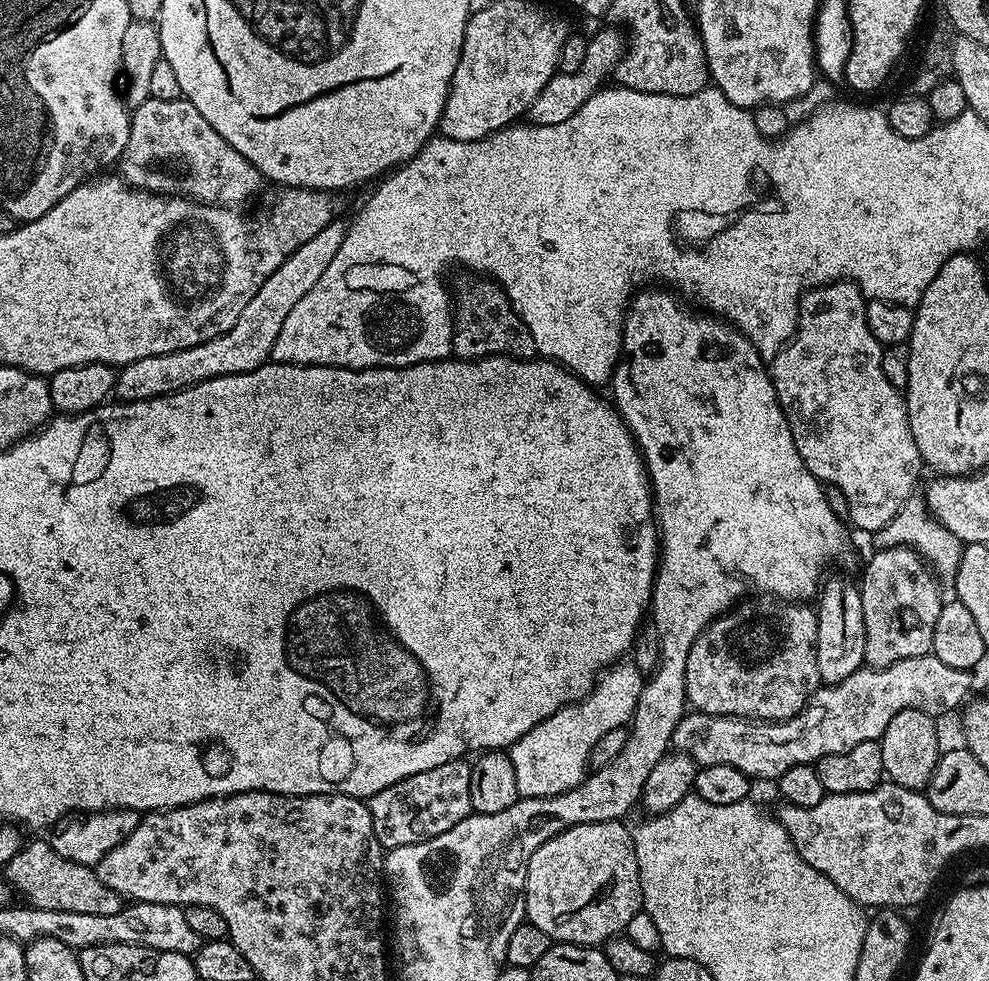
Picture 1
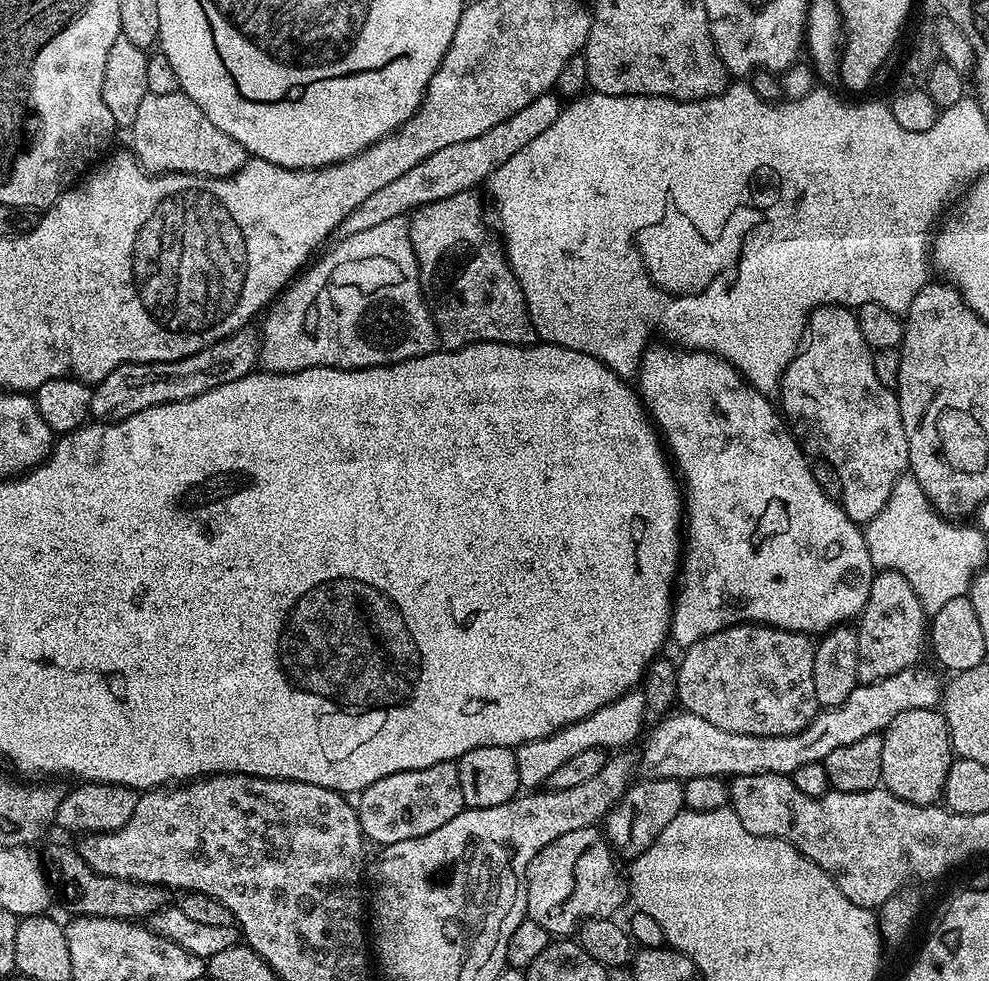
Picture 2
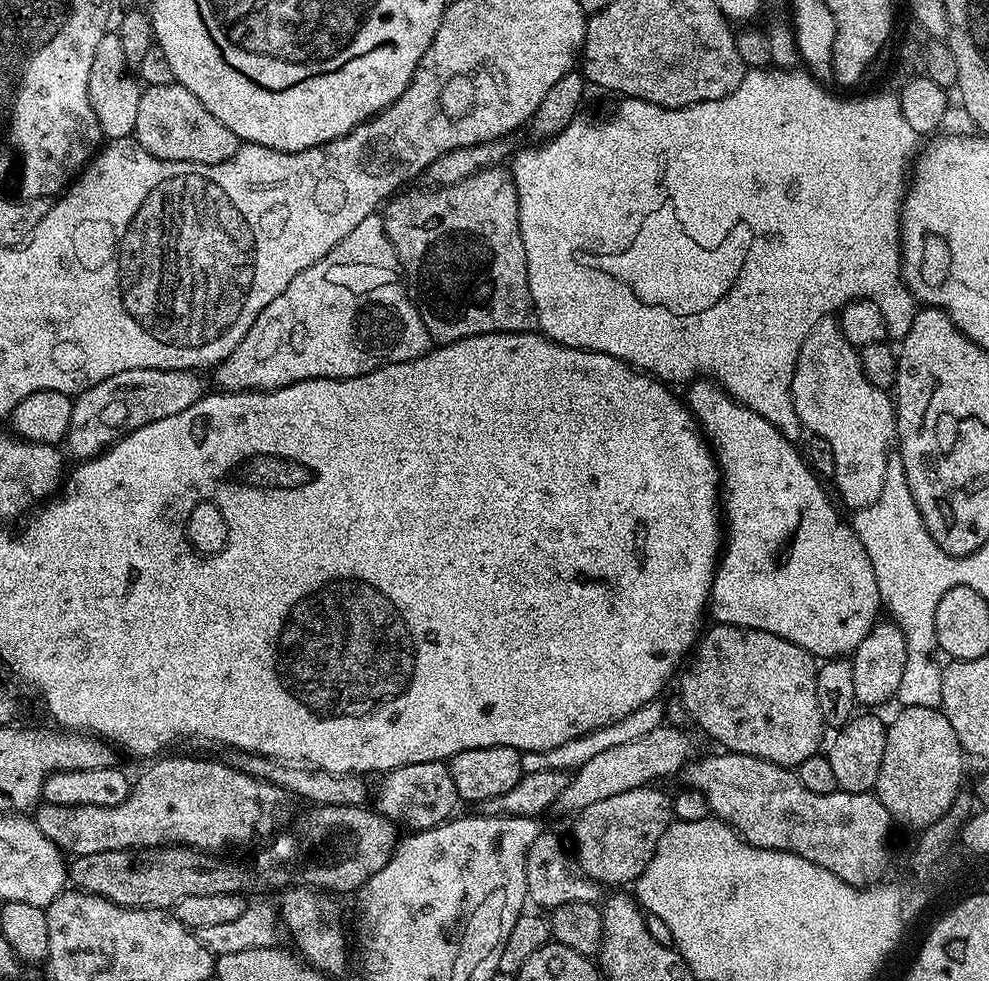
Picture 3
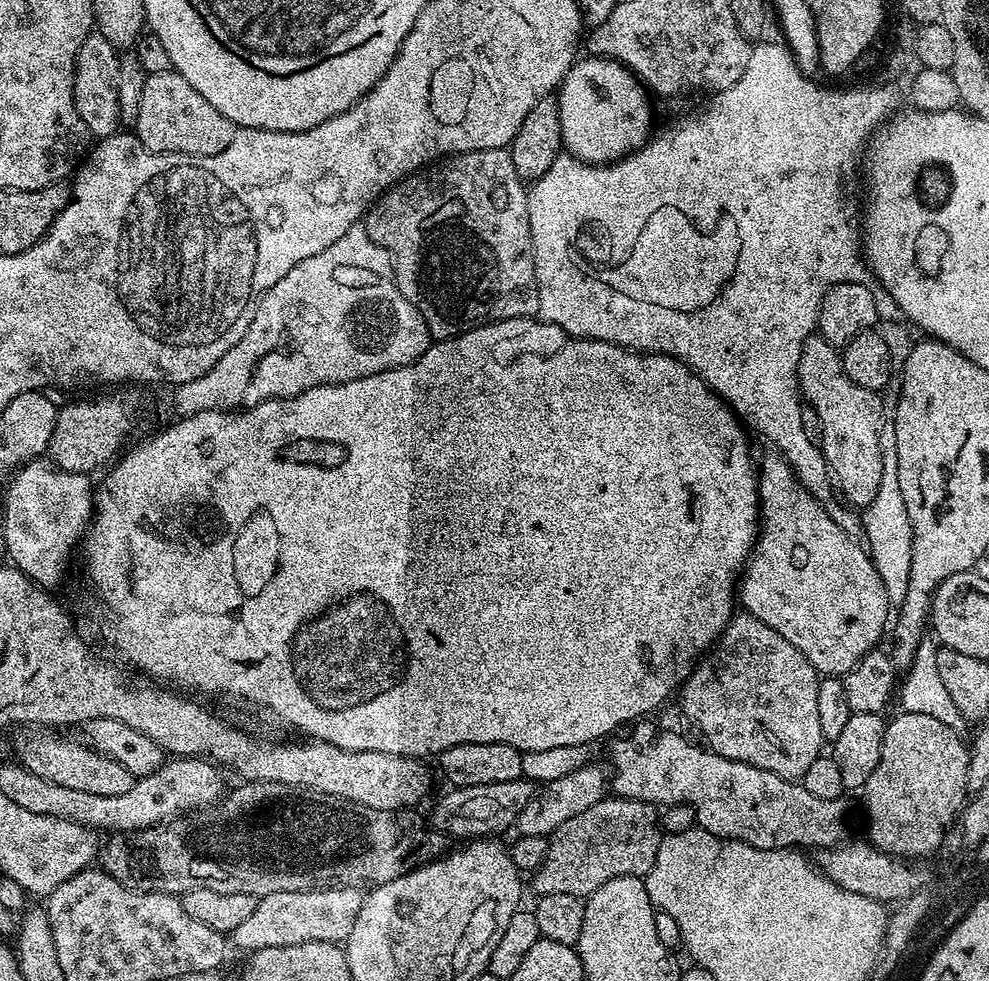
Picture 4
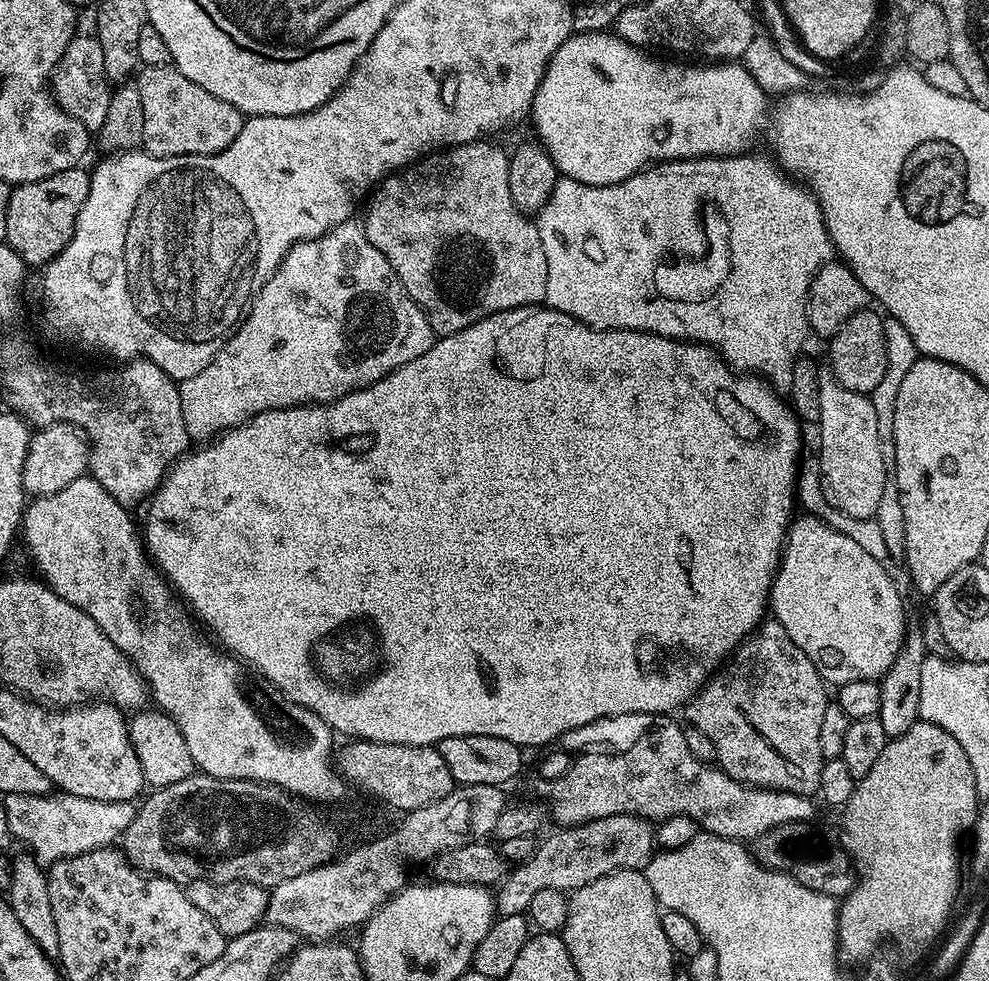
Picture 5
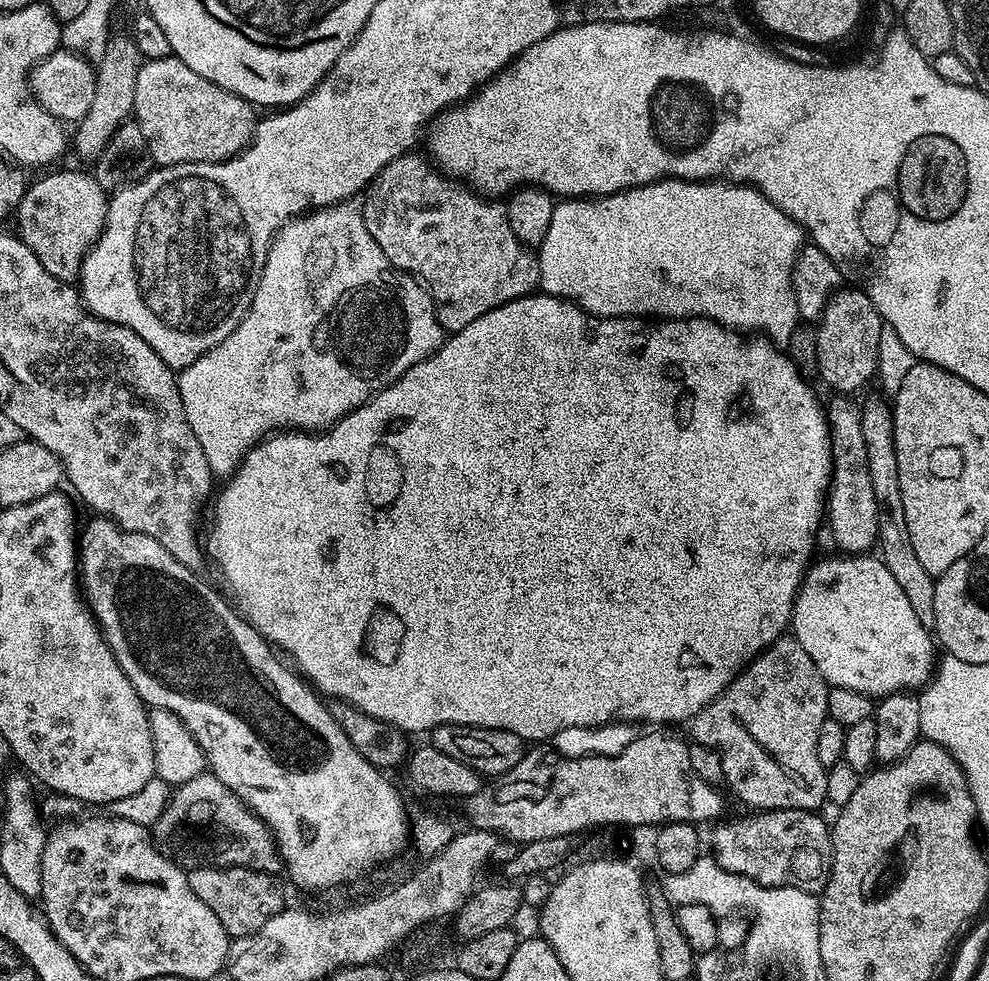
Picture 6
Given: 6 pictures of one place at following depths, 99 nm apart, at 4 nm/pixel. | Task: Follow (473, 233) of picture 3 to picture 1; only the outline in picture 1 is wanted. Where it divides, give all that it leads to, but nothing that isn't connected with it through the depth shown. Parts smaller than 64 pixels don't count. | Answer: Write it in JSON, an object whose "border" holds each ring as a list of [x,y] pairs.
{"border":[[[488,278],[464,288],[454,300],[452,326],[452,356],[461,360],[480,360],[483,356],[507,354],[528,358],[536,352],[536,343],[530,330],[512,306],[507,292]]]}

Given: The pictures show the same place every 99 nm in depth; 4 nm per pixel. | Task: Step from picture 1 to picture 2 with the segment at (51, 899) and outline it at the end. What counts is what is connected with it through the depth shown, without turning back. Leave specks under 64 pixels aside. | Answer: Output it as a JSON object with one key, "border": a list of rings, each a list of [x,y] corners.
{"border":[[[64,844],[50,845],[48,860],[46,856],[46,868],[58,892],[58,887],[60,887],[65,902],[70,907],[76,908],[72,910],[82,916],[97,916],[98,918],[114,918],[115,920],[136,922],[141,918],[151,917],[152,913],[160,911],[169,903],[169,893],[156,884],[139,884],[133,880],[110,878],[92,872],[82,863],[80,853],[75,847],[67,848]]]}

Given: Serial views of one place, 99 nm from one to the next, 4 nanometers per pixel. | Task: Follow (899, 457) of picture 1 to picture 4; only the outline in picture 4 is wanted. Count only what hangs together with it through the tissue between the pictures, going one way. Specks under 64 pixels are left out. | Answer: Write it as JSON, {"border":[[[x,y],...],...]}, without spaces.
{"border":[[[819,334],[808,336],[802,346],[798,378],[801,397],[809,409],[816,408],[816,416],[820,419],[818,440],[826,462],[832,468],[839,495],[857,509],[867,508],[870,502],[874,502],[882,478],[882,450],[878,450],[881,397],[870,389],[855,385],[847,377],[841,353]]]}

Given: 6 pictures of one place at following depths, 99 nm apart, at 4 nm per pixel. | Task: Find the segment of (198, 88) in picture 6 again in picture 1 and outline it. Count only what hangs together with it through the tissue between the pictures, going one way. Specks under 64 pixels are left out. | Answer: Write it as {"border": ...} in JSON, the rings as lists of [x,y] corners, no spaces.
{"border":[[[149,98],[131,117],[130,138],[118,161],[125,184],[142,192],[182,196],[213,206],[241,206],[262,185],[260,171],[242,158],[188,100],[162,102]]]}

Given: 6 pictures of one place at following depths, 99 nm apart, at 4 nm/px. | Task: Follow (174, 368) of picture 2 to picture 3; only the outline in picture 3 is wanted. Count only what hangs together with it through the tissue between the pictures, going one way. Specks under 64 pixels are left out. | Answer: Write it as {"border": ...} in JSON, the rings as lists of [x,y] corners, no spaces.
{"border":[[[122,370],[98,386],[81,392],[72,401],[70,426],[66,445],[76,455],[77,461],[91,460],[116,441],[155,420],[170,418],[190,406],[194,406],[206,394],[204,380],[196,370]]]}

